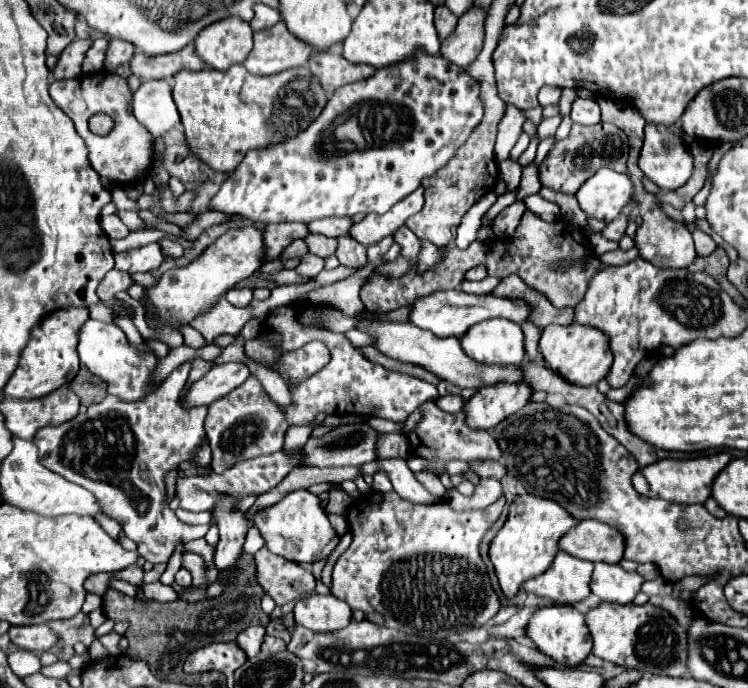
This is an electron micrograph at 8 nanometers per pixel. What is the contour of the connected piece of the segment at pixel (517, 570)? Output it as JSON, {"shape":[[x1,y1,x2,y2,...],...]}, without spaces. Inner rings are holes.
{"shape":[[532,494,518,496,512,506,504,528,496,534,490,544,490,560,496,568,496,576,506,598,516,596,522,582,544,574,560,552,558,540,576,526,576,520,556,502,548,498,536,498]]}

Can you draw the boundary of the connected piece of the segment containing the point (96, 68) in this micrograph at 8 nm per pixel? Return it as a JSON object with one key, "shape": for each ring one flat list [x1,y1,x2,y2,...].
{"shape":[[98,38,92,42,90,50,86,52,84,64,82,64,82,74,96,74,104,70,106,48,108,48,108,38]]}

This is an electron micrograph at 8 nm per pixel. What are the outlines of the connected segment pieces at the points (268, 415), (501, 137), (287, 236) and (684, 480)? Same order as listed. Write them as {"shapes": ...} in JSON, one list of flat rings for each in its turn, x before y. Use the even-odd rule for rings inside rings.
{"shapes":[[[250,374,244,384,208,406,204,428,211,447,212,470,222,474,226,468,232,468,240,460,280,450,284,446,288,420,284,418,284,410,268,396,258,378]],[[506,104,506,112,498,124,498,140,496,140,496,162,502,162,510,156,512,146,522,134,522,124,526,122,526,116,522,110,518,110,512,104]],[[294,222,294,224,276,224,276,226,266,226,264,232,264,262,276,260,282,250,296,238,306,238,308,228,306,224]],[[718,452,714,456,698,456,690,460,674,460,664,458,658,460,646,468,640,468,632,476,632,486,638,494,650,496,650,498,662,498,668,502,680,502,680,504,704,504,712,496,712,482,716,474,732,460,732,454]]]}

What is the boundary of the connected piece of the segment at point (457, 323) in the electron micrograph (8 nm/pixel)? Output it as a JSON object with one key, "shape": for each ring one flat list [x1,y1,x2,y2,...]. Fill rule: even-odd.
{"shape":[[448,290,448,292,434,292,428,296,416,298,416,302,410,304,410,312,408,312,408,320,412,324,416,324,424,330,430,330,442,338,446,338,446,336,462,338,470,326,474,326,482,320,488,320,488,318,496,318,496,316,502,316,502,318,508,318,508,320,522,324,528,320,530,310,528,310,528,304,524,304,520,300,496,298,492,294,476,296,476,294,466,294,462,290]]}

